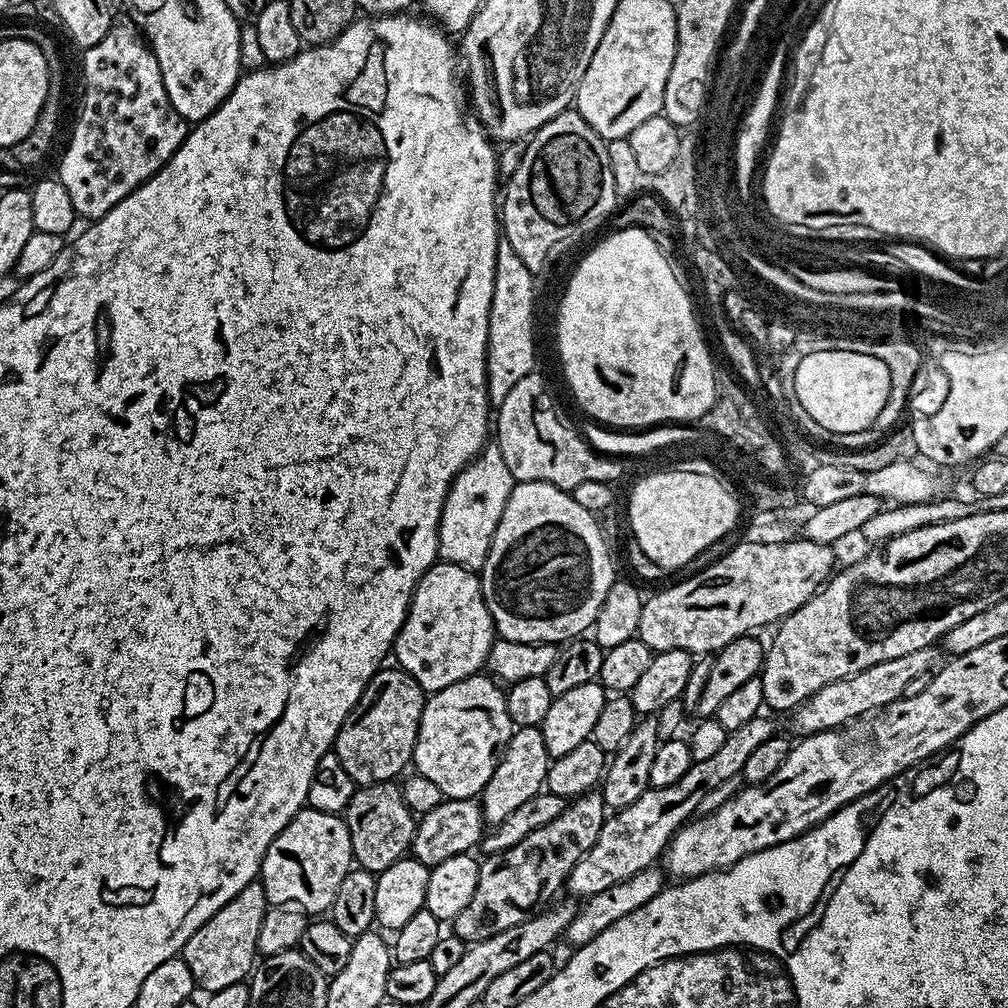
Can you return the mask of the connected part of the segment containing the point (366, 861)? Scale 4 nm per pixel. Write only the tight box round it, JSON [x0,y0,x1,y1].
[342,782,418,874]

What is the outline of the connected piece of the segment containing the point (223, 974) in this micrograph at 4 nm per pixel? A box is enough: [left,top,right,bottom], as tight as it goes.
[182,883,270,994]

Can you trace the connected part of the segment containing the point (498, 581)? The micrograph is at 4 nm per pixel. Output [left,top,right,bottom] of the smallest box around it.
[478,482,618,646]

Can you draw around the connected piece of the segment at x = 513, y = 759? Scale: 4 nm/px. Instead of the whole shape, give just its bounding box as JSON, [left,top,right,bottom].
[482,727,550,825]

